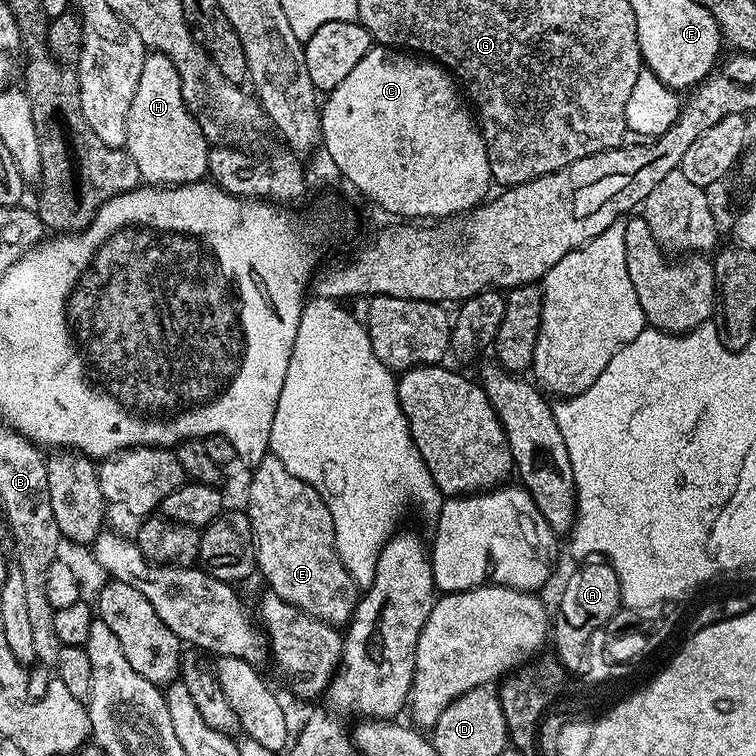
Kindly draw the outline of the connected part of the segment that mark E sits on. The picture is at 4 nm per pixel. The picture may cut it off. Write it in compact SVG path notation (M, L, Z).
M271 454L264 456L262 462L255 464L251 472L252 481L248 484L248 505L246 505L246 511L250 519L252 519L252 534L256 538L256 566L259 575L264 575L264 580L268 583L265 585L271 591L278 593L284 600L289 600L296 608L301 608L306 614L310 614L322 622L333 626L347 625L356 609L358 589L354 578L350 578L346 566L342 566L342 562L338 558L338 550L334 542L334 518L330 518L330 510L326 506L326 502L318 494L318 490L314 490L314 486L302 482L302 478L294 478L294 474L290 474L290 470L286 470L286 466L282 466L282 462L278 462L278 458Z

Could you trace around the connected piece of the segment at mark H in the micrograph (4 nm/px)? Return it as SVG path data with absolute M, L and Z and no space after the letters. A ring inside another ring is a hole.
M149 51L142 62L142 75L138 77L138 90L134 90L134 102L130 102L130 114L126 118L126 142L124 148L138 162L141 181L152 186L175 186L203 181L208 173L210 141L202 134L196 119L184 104L182 82L174 62L162 52Z

